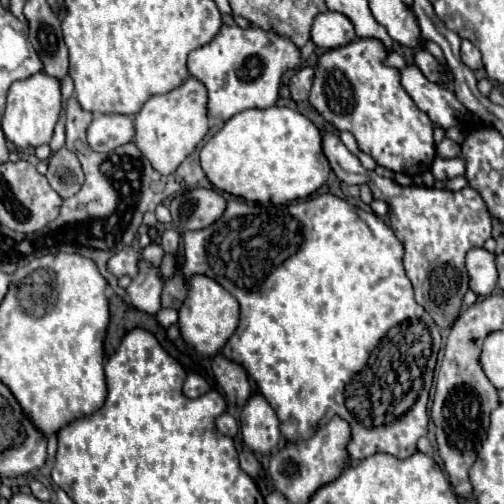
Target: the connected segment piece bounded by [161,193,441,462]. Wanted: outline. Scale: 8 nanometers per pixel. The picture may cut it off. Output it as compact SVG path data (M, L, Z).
M314 194L306 199L299 199L291 204L281 204L281 206L261 206L261 204L245 202L245 200L229 200L225 214L215 224L211 224L203 230L185 234L185 264L179 272L175 272L173 280L165 282L161 304L163 304L163 308L179 310L179 306L183 304L183 300L187 296L187 280L193 274L205 274L205 276L217 280L241 304L239 326L237 326L235 334L227 340L227 344L223 346L221 352L229 360L235 360L237 364L243 364L243 368L247 368L249 376L257 382L261 394L275 408L279 422L281 422L281 432L287 440L305 440L307 436L313 436L315 426L319 428L319 426L327 424L335 414L339 414L353 428L353 438L351 438L351 444L347 446L353 462L359 462L377 452L407 458L417 450L417 440L421 436L427 436L427 420L429 420L427 418L427 398L429 398L433 368L435 368L435 360L437 360L441 342L431 334L431 326L433 326L431 316L427 316L427 312L423 312L423 308L419 308L419 304L415 304L411 282L407 280L405 270L403 270L403 254L405 254L403 244L393 234L393 230L389 226L385 226L385 222L379 216L375 216L373 212L355 208L335 194Z

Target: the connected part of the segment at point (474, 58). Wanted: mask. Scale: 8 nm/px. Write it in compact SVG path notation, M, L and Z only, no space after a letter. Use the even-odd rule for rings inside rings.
M461 40L461 60L463 60L471 70L483 68L483 64L481 64L481 52L479 52L469 40Z

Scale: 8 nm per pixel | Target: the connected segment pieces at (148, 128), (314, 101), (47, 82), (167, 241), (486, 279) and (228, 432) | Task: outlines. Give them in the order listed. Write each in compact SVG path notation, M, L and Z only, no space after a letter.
M189 76L179 88L149 98L135 114L135 144L157 172L171 174L197 148L209 132L207 88L201 80Z
M357 38L345 46L327 50L315 62L315 78L309 94L311 106L339 132L347 130L355 136L359 148L369 154L379 166L403 172L409 176L423 174L431 168L435 160L435 144L433 144L433 124L425 112L421 112L411 96L401 86L401 76L397 68L385 64L387 50L377 38Z
M37 72L25 80L17 80L9 88L7 108L1 126L7 140L13 142L17 148L27 148L27 146L35 148L51 142L59 114L61 114L61 82L53 76L47 76L45 72Z
M165 230L161 236L161 246L169 254L177 254L179 242L181 242L181 234L177 230Z
M471 248L467 252L467 270L469 270L469 288L477 296L487 296L497 286L497 266L495 254L485 248Z
M221 414L221 416L217 418L217 430L219 430L221 434L225 434L225 436L235 438L237 432L239 432L239 426L237 426L237 420L235 420L231 414Z

